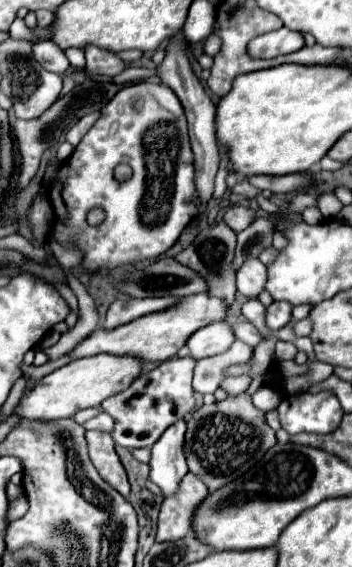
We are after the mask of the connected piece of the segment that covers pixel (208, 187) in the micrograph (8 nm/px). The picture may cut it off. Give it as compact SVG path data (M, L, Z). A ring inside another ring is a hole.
M182 32L176 34L166 50L166 58L164 62L158 66L160 70L160 78L162 82L172 88L172 92L178 96L178 100L184 106L186 118L188 118L188 132L190 132L190 144L192 144L192 152L196 156L196 188L200 194L200 212L204 210L206 202L210 200L212 192L214 192L214 176L218 172L218 138L216 138L216 126L214 126L214 118L216 118L216 106L212 102L212 98L208 96L206 88L200 84L200 80L194 76L190 62L186 58L186 42Z

